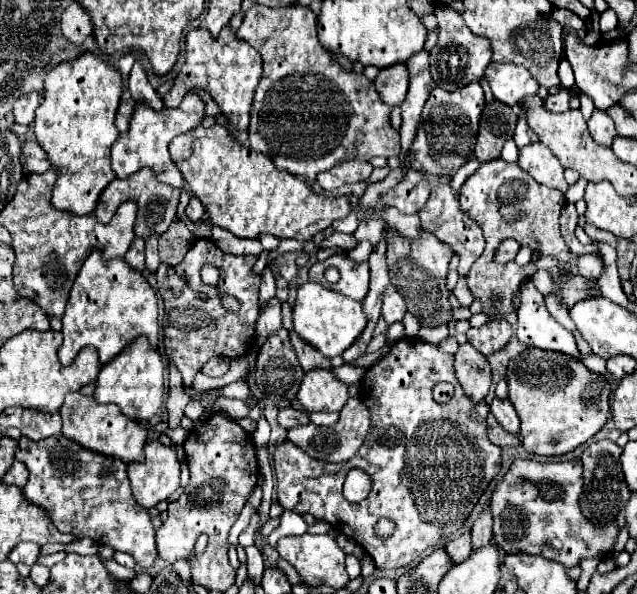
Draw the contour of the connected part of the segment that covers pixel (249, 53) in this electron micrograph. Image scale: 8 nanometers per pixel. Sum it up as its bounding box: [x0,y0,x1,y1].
[163,26,261,130]

